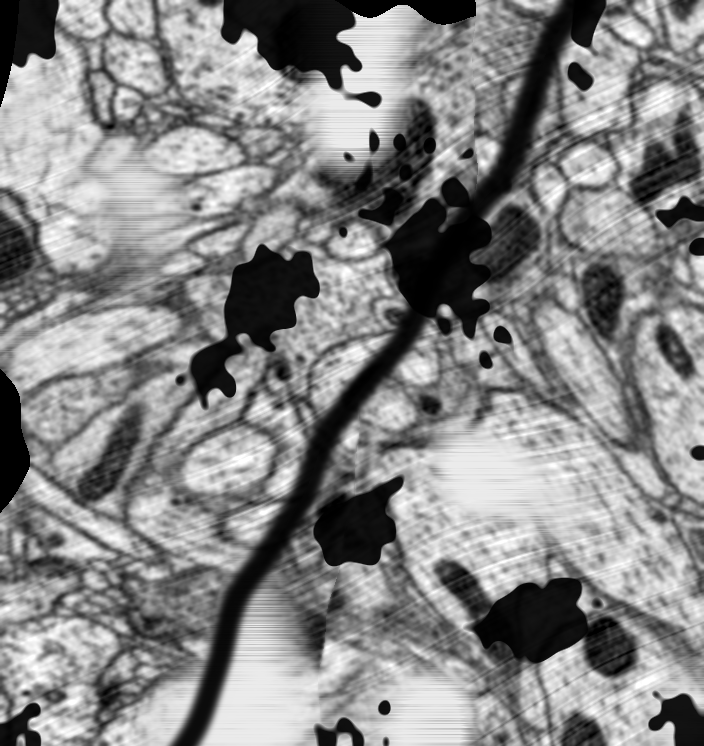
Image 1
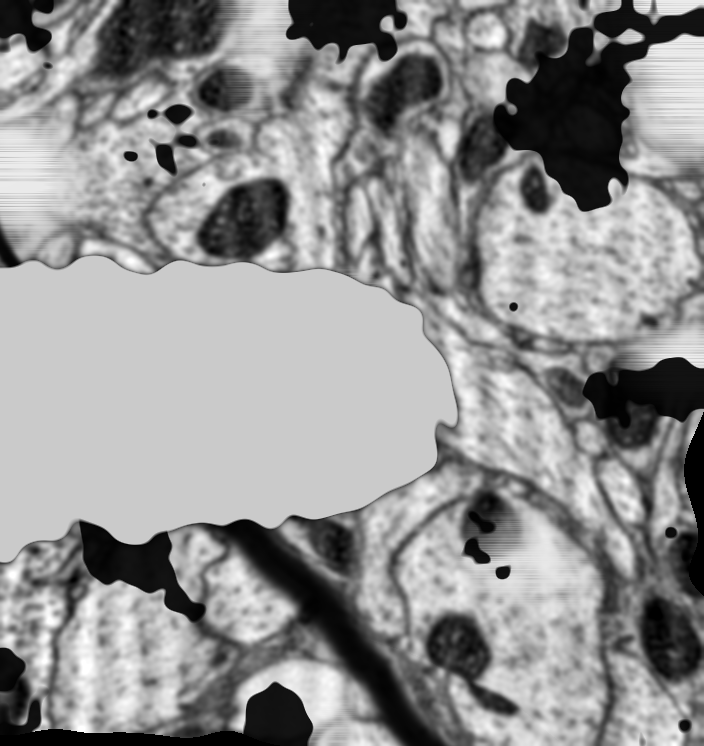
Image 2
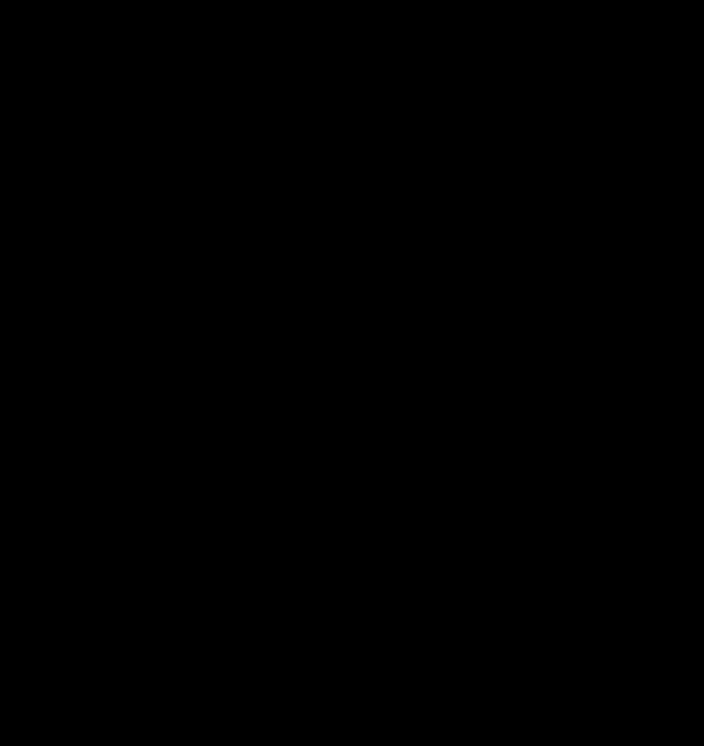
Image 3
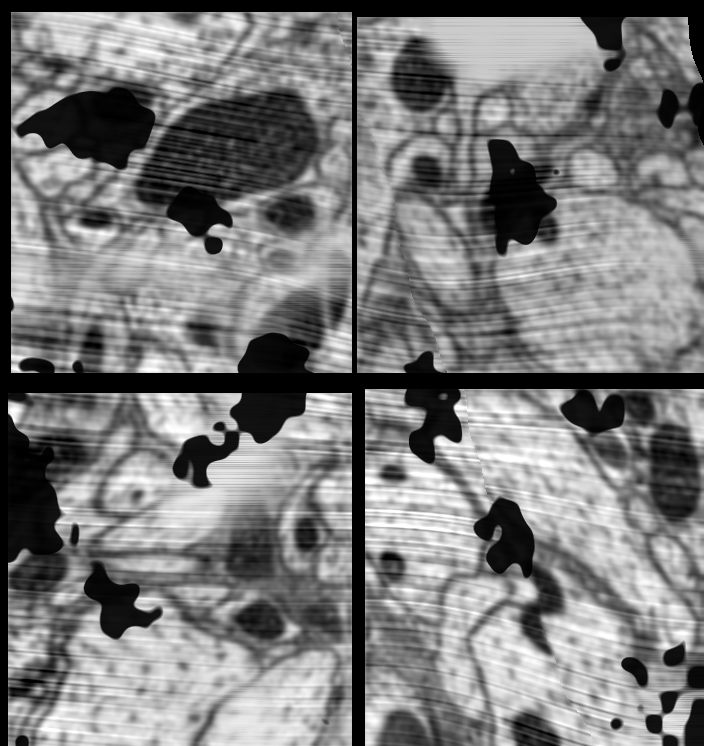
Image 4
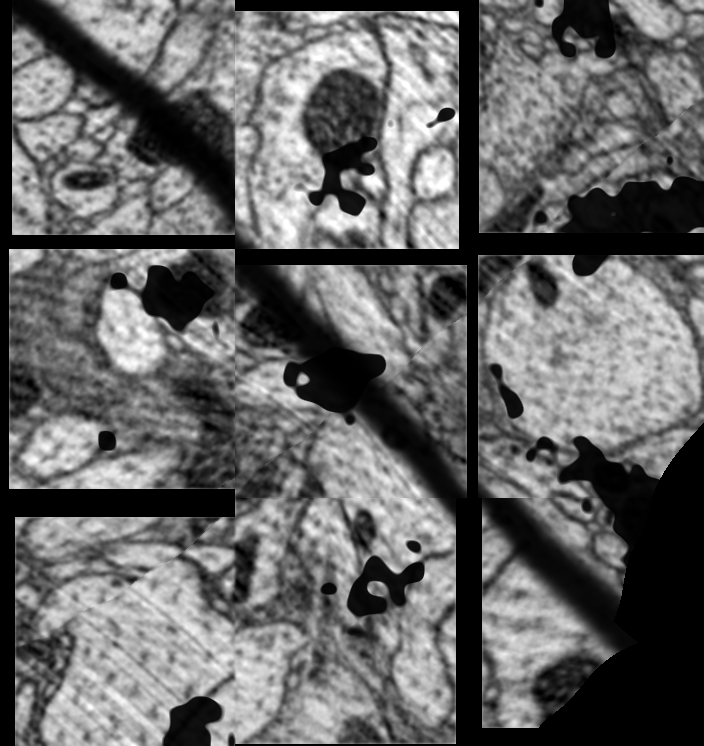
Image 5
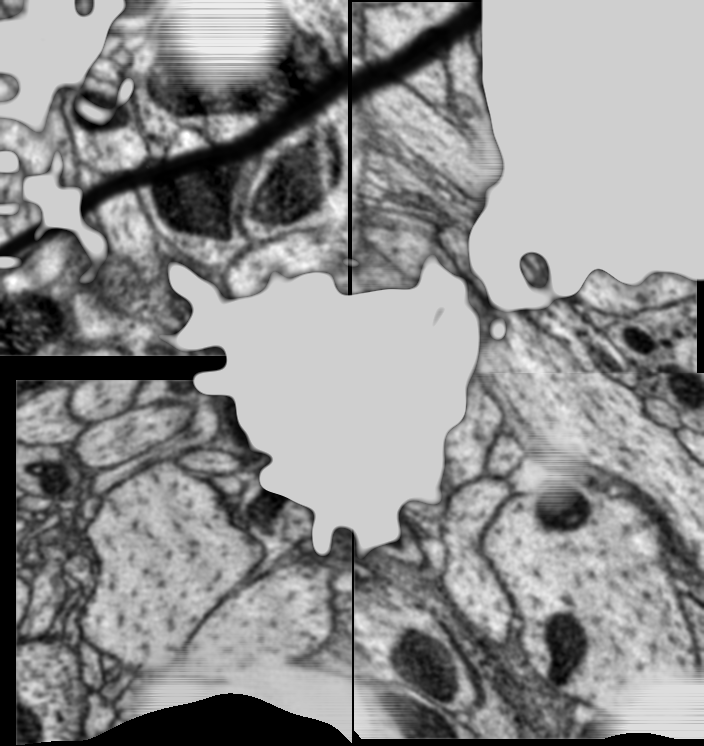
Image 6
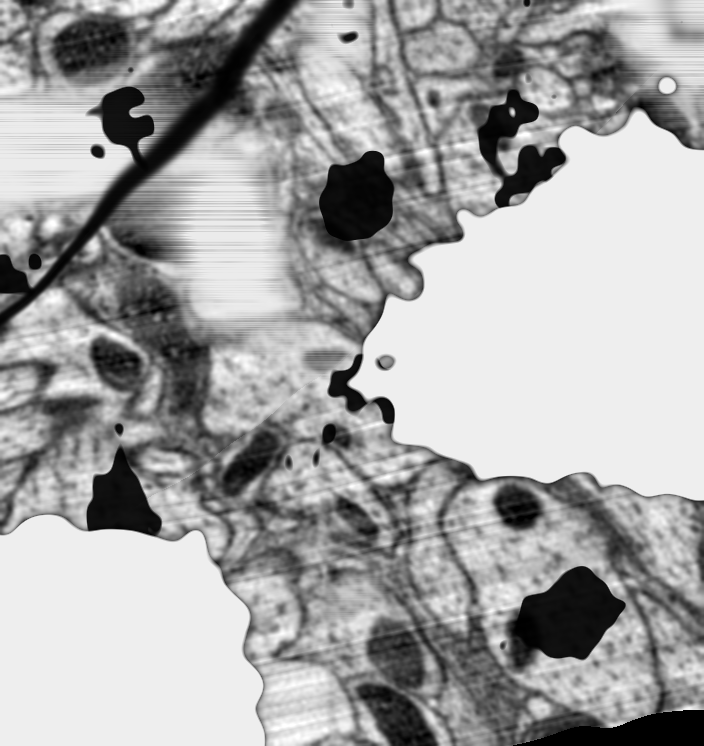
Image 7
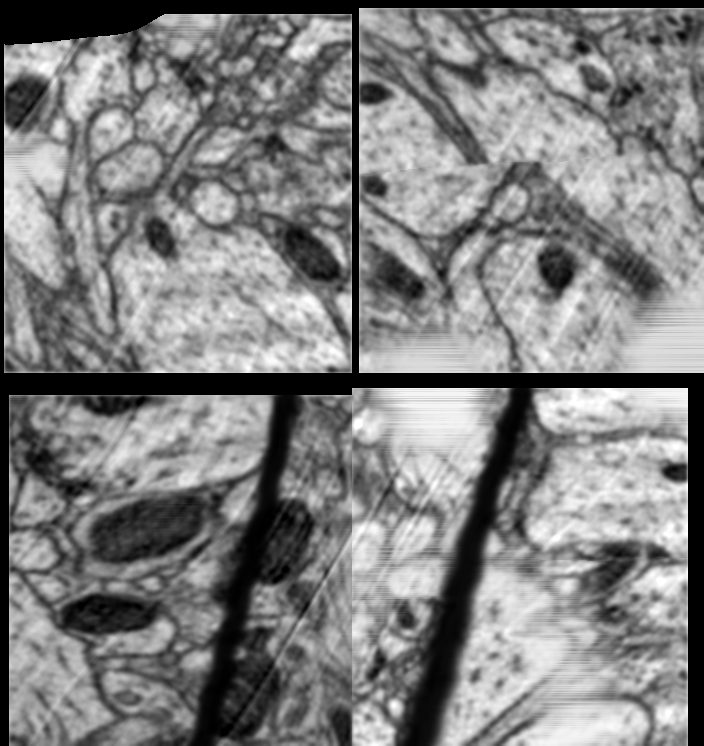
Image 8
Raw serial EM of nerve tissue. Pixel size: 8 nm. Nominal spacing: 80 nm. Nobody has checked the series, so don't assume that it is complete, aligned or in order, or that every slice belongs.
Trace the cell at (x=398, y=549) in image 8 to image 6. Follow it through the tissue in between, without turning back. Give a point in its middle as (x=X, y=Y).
(x=108, y=393)

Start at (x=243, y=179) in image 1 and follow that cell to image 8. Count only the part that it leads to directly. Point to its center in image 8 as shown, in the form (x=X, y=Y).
(x=50, y=589)

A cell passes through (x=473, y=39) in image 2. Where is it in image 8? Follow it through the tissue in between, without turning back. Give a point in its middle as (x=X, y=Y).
(x=114, y=129)

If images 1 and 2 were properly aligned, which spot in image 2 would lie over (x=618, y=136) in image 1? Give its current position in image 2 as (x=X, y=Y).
(x=508, y=9)

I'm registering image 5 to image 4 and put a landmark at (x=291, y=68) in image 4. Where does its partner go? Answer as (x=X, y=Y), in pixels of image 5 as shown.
(x=210, y=53)

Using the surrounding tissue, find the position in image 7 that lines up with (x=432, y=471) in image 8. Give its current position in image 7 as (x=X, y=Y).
(x=22, y=340)

